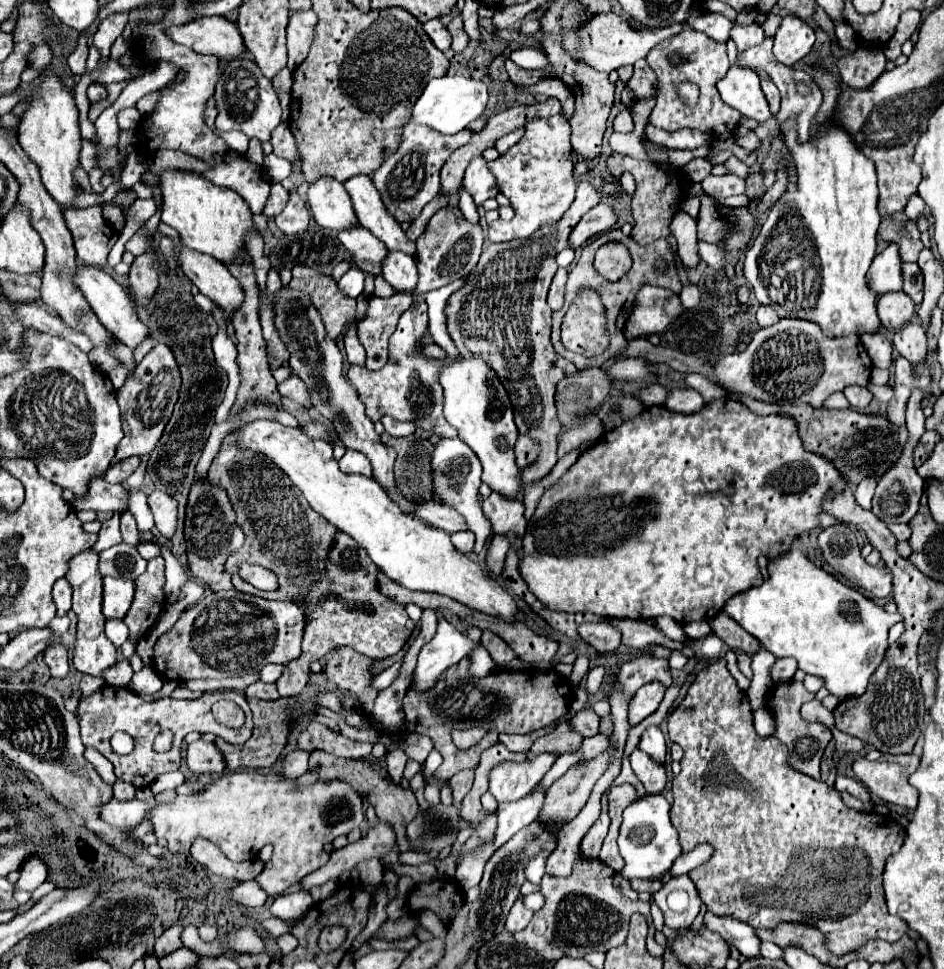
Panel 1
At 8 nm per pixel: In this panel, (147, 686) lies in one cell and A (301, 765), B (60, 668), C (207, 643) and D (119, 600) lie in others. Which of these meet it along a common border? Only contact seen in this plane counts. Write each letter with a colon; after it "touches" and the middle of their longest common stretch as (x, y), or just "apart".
A: apart
B: apart
C: touches (156, 672)
D: apart

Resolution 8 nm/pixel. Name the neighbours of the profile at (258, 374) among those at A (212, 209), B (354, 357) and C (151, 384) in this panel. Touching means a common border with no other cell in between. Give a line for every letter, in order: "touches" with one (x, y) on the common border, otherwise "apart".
A: touches (238, 260)
B: apart
C: apart

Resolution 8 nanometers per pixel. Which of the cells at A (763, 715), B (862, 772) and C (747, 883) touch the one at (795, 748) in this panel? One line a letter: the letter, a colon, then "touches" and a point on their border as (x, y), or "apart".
A: touches (773, 718)
B: apart
C: touches (791, 765)

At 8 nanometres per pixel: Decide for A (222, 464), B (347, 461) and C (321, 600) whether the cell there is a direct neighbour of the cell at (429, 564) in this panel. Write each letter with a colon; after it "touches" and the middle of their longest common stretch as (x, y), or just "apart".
A: touches (293, 484)
B: touches (351, 473)
C: touches (362, 547)

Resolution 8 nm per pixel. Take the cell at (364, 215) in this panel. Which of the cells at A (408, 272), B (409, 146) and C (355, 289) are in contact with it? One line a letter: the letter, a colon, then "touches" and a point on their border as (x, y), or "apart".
A: touches (403, 252)
B: touches (383, 201)
C: apart

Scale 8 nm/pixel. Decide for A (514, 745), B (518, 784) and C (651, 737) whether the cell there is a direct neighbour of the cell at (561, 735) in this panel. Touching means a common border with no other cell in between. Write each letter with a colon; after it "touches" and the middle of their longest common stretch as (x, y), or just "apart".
A: touches (543, 734)
B: touches (542, 752)
C: apart

